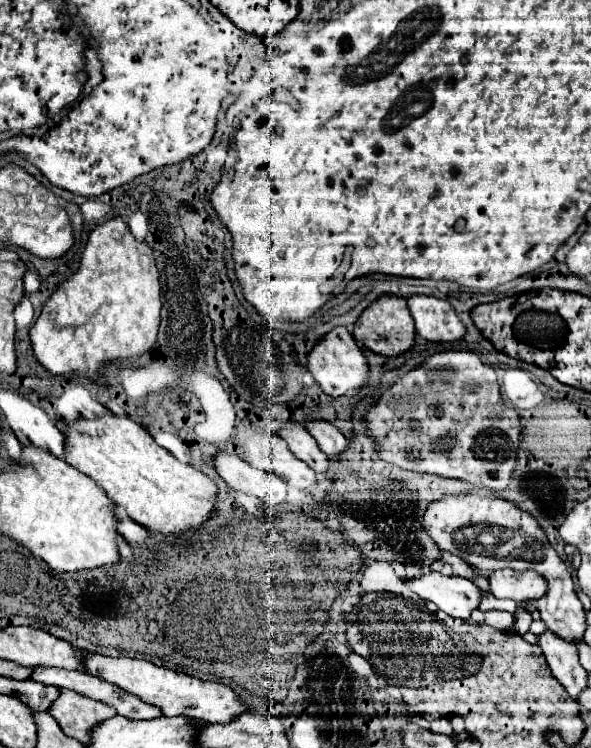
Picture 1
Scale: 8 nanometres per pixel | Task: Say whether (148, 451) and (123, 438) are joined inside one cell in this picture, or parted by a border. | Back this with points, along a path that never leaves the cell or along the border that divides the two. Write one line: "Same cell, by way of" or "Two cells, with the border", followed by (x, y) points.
Same cell, by way of (126, 436)

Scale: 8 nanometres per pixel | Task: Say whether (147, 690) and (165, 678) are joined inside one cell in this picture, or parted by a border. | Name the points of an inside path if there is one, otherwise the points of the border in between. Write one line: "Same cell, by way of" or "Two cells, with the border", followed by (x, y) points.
Same cell, by way of (156, 683)

